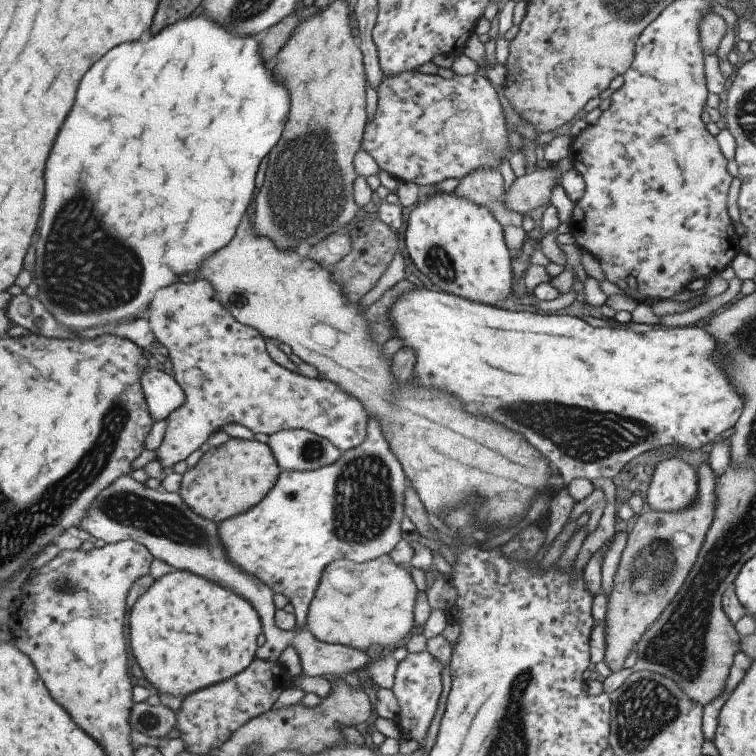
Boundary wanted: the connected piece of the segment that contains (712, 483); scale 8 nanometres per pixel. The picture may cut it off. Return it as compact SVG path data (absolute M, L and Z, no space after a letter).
M708 462L697 466L696 478L695 500L687 508L675 512L648 510L637 516L627 536L627 544L613 576L613 588L609 592L611 596L607 600L603 621L605 656L602 661L611 672L621 670L627 654L635 649L643 632L671 603L695 563L713 520L717 502L715 488L718 487L717 476L712 473Z

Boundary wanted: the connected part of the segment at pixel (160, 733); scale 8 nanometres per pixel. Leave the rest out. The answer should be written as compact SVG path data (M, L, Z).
M146 702L134 703L129 708L129 718L127 718L127 724L129 724L129 730L136 730L149 738L164 738L163 742L166 742L165 736L169 734L169 731L175 727L175 715L172 710L169 710L167 706L159 704L159 706L149 706Z

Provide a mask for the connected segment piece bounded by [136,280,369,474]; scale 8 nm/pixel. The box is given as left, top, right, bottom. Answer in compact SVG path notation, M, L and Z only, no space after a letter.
M204 280L169 284L159 288L149 300L149 306L136 318L146 321L154 335L154 342L167 349L167 360L173 366L175 384L183 390L183 402L165 418L165 430L161 444L155 450L155 461L164 470L184 461L189 454L206 442L207 436L227 424L239 424L251 433L275 434L284 429L305 430L331 442L340 452L354 448L365 440L368 425L367 414L361 404L339 390L335 384L316 378L304 378L278 366L265 349L264 338L253 328L239 324L219 304L211 284Z

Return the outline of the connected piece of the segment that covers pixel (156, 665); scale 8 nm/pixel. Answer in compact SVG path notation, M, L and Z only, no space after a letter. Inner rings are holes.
M172 569L155 578L131 605L127 622L129 650L141 669L146 686L152 693L169 694L180 699L227 680L247 668L255 657L257 636L261 634L258 613L247 600L222 585L182 569Z

